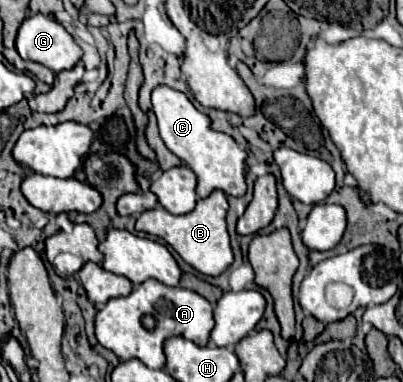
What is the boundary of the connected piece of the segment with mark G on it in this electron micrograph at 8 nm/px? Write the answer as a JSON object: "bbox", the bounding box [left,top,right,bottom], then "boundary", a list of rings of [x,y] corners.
{"bbox":[16,16,82,72],"boundary":[[[30,16],[22,22],[16,36],[16,50],[24,60],[44,64],[52,72],[70,70],[82,58],[82,48],[48,16]]]}

